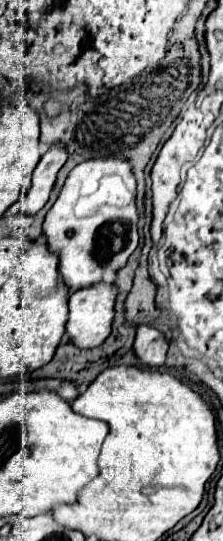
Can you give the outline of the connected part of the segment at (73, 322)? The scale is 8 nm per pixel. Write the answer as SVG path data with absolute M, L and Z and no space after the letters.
M92 284L70 294L70 316L66 332L78 348L100 346L110 334L118 288L114 284Z

